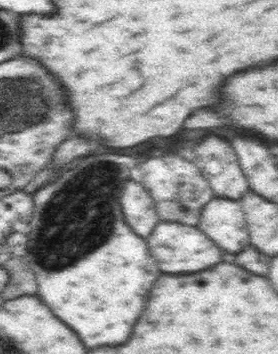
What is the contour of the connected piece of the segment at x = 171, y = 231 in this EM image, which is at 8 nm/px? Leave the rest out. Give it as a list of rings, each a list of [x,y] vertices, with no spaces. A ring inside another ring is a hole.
[[[161,222],[156,231],[147,237],[146,242],[159,269],[167,275],[193,275],[207,272],[220,264],[229,264],[229,259],[235,258],[221,251],[198,227],[177,225],[177,223]]]

